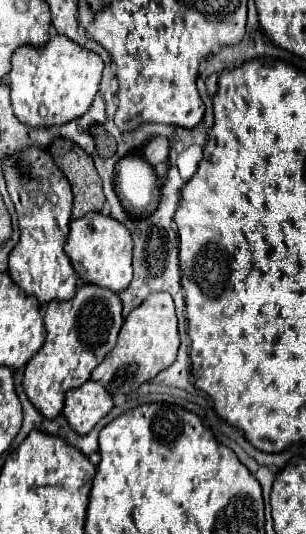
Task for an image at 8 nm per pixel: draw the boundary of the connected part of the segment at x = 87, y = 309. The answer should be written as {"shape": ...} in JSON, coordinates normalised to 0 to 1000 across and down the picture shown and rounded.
{"shape":[[[275,532],[268,539],[255,539],[248,554],[235,562],[216,566],[183,566],[170,562],[150,573],[144,584],[144,614],[150,614],[150,640],[144,648],[124,655],[124,663],[92,678],[78,708],[72,708],[72,723],[85,742],[105,749],[111,764],[137,772],[137,779],[157,783],[183,783],[203,772],[209,760],[209,742],[222,730],[275,719],[294,708],[294,697],[346,670],[346,663],[379,648],[379,633],[399,610],[399,569],[386,551],[307,536],[307,532]]]}

